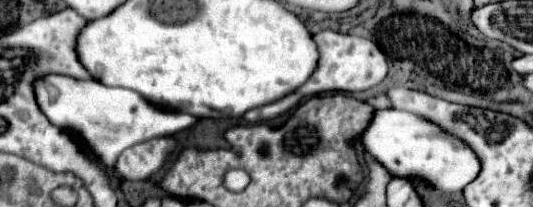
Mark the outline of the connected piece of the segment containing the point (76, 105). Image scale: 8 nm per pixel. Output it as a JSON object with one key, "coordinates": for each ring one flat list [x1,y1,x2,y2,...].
{"coordinates":[[43,75,33,83,35,99,47,119,61,129,75,129,89,143,107,171,115,167,121,151,153,137,169,137,193,127,199,119,189,113,161,111,131,89,105,87,93,79,73,79,67,75]]}

